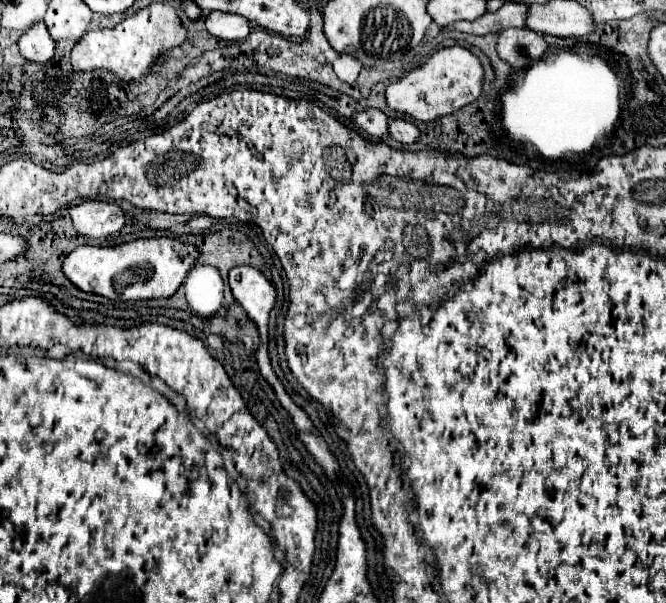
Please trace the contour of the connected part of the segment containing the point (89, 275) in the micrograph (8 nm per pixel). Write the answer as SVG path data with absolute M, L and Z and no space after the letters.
M149 237L121 243L117 247L77 247L65 263L63 273L73 285L83 291L99 293L109 299L137 301L137 299L165 299L171 297L187 273L199 261L199 249L171 237Z

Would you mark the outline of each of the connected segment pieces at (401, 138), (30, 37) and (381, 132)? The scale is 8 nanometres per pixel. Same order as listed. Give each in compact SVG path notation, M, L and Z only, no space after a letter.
M397 117L397 119L389 119L389 137L403 143L403 145L409 145L419 137L419 131L409 121Z
M43 21L35 23L33 27L29 27L17 41L19 45L19 53L29 61L29 63L47 63L49 59L53 59L53 51L55 51L55 43L49 37L47 25Z
M365 109L353 115L353 123L367 131L371 137L385 137L387 135L387 115L379 109Z

